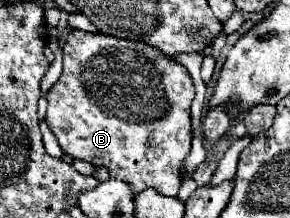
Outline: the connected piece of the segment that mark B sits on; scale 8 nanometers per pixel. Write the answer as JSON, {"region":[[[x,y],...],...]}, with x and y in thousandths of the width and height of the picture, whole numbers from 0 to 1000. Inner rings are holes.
{"region":[[[255,133],[221,197],[221,326],[159,454],[159,564],[228,711],[303,739],[324,766],[366,766],[386,821],[441,839],[462,885],[524,858],[559,894],[607,904],[628,830],[628,739],[655,702],[662,647],[655,472],[669,454],[669,390],[641,307],[600,289],[510,197]]]}

